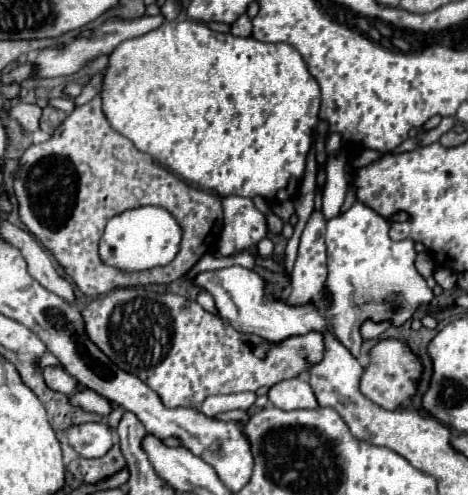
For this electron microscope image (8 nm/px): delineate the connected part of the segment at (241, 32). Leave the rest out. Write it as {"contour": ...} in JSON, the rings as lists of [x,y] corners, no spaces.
{"contour":[[[244,14],[232,24],[232,34],[234,36],[252,36],[252,20]]]}

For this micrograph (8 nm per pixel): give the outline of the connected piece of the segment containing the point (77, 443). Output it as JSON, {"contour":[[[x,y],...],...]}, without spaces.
{"contour":[[[86,422],[68,432],[70,446],[84,458],[100,458],[112,448],[112,428],[104,422]]]}

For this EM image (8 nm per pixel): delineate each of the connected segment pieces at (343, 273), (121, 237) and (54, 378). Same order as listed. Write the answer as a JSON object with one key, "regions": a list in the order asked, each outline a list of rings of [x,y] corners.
{"regions":[[[[354,202],[352,208],[328,220],[326,226],[326,252],[328,252],[328,278],[322,294],[330,296],[330,308],[326,310],[326,320],[332,334],[354,354],[360,354],[362,334],[360,326],[366,320],[380,322],[384,312],[384,322],[392,326],[402,326],[412,318],[412,314],[422,304],[430,304],[434,294],[428,288],[426,278],[416,270],[416,250],[410,238],[394,242],[388,236],[392,222],[404,222],[410,216],[406,212],[396,212],[390,218],[380,216],[362,202]]],[[[140,206],[138,210],[128,210],[126,214],[110,218],[100,240],[100,258],[110,266],[134,272],[148,270],[154,266],[166,266],[178,254],[180,240],[182,230],[168,210],[162,210],[158,206]]],[[[46,366],[44,368],[44,380],[46,380],[48,388],[62,392],[62,394],[70,394],[72,390],[76,390],[76,380],[70,378],[70,374],[66,374],[66,370],[62,370],[62,368]]]]}

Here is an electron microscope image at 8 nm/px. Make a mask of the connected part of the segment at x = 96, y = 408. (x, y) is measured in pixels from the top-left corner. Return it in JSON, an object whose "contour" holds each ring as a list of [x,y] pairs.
{"contour":[[[94,390],[76,392],[76,394],[70,396],[70,402],[72,402],[74,406],[80,406],[80,408],[84,408],[84,410],[88,410],[88,412],[96,412],[96,414],[100,414],[100,416],[112,412],[110,402],[108,402],[106,398],[102,398],[100,394],[96,394]]]}

